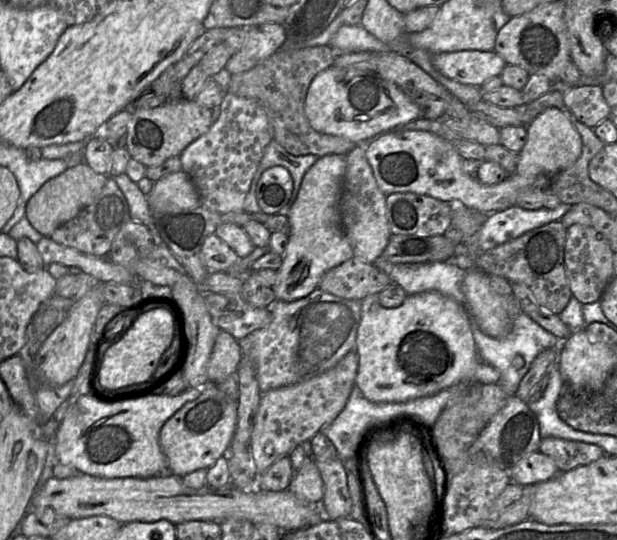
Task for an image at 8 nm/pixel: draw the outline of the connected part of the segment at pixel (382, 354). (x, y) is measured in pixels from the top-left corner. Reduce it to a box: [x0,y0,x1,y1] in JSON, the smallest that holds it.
[355,291,500,402]

